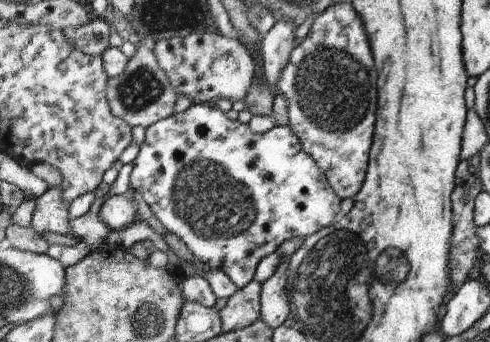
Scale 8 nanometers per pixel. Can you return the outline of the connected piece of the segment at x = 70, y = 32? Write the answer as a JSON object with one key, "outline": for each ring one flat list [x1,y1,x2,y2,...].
{"outline":[[103,19,89,20,79,27,68,27,62,32,69,43,87,55,101,55,109,46,110,23]]}

